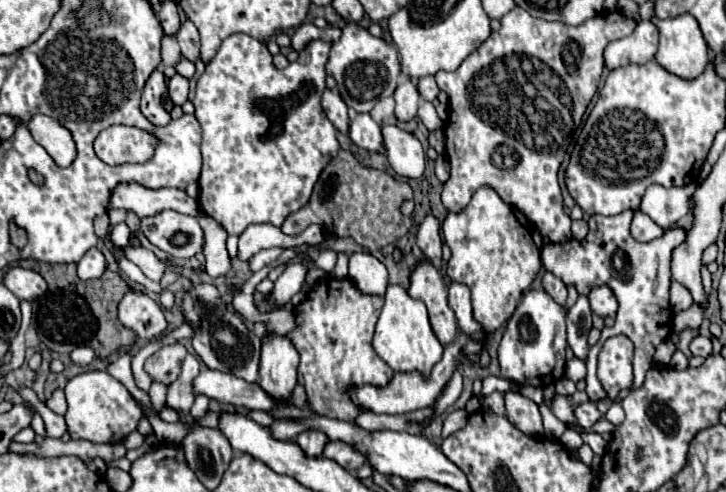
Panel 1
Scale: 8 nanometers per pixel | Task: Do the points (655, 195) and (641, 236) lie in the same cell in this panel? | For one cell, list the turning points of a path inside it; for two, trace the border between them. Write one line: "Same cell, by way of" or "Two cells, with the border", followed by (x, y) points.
Two cells, with the border (639, 209), (642, 212), (644, 212), (644, 214), (647, 214), (656, 224), (658, 224), (659, 227), (662, 227), (665, 231)

